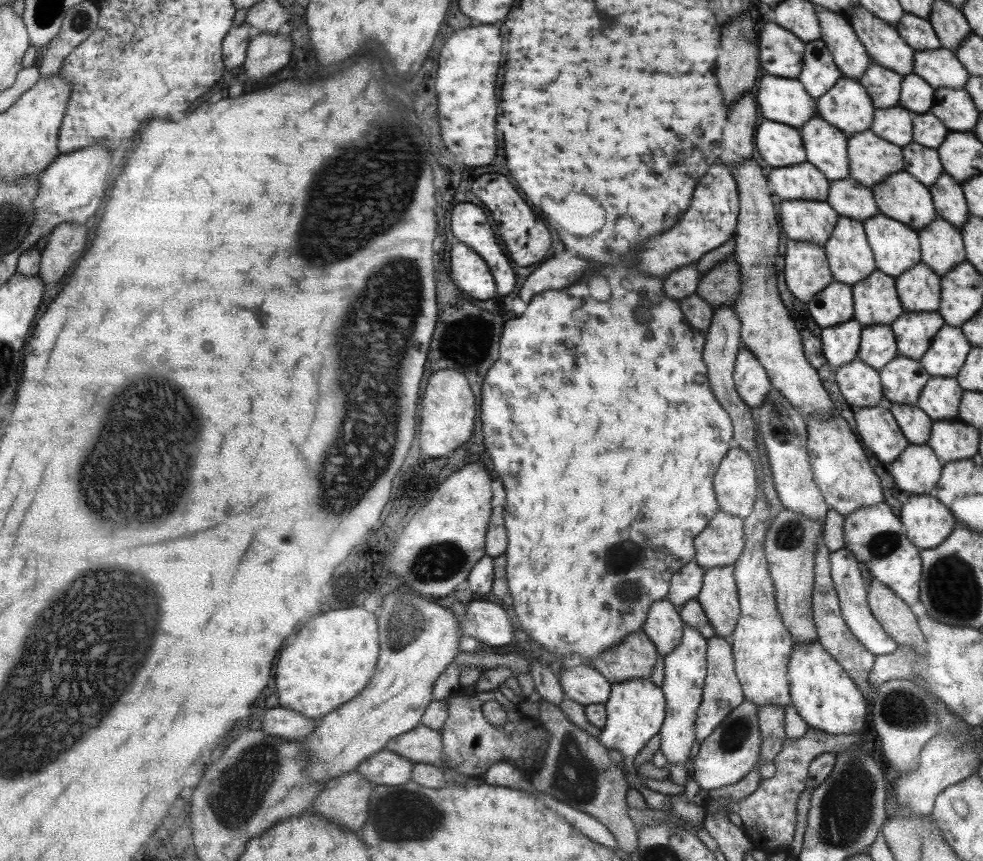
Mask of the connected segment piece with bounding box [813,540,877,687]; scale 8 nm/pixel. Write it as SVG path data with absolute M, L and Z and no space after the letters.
M822 541L818 542L817 560L814 562L816 567L816 584L813 588L813 619L817 626L818 642L845 667L850 678L859 687L859 684L862 684L862 682L868 682L869 674L877 660L877 656L857 639L857 635L849 630L849 626L845 622L840 598L832 577L832 552Z

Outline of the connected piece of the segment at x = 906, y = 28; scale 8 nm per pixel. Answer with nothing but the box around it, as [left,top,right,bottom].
[897,13,941,51]

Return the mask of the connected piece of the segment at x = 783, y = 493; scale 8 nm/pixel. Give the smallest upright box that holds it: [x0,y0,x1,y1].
[755,389,829,523]

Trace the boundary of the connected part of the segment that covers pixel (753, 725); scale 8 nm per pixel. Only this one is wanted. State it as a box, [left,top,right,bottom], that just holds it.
[693,700,762,790]

